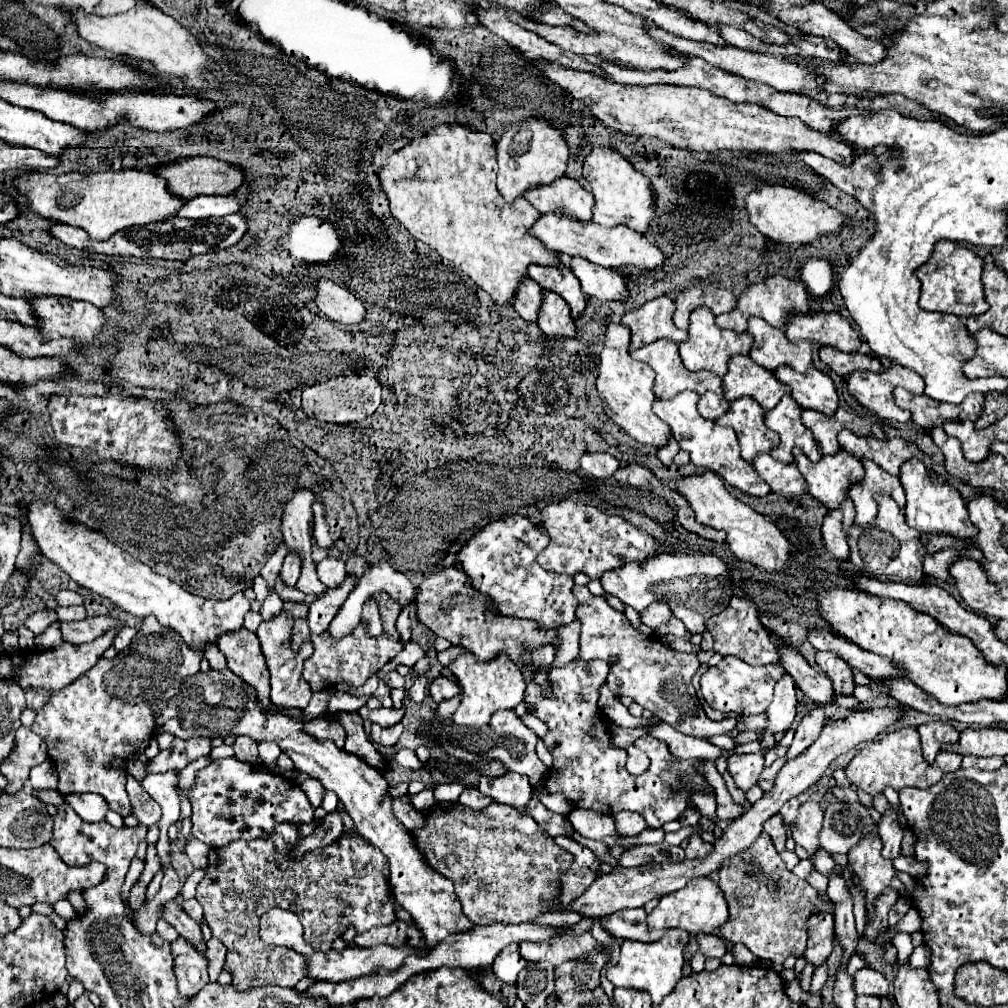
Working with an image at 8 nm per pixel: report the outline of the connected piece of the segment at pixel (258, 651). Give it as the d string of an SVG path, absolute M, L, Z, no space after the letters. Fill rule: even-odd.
M238 630L238 632L228 632L218 640L218 648L226 654L228 668L234 670L246 684L250 684L256 690L258 696L258 706L266 708L268 712L284 712L288 716L304 720L304 712L298 708L282 708L274 706L270 700L270 674L268 666L264 662L262 646L260 640L254 632L248 630Z

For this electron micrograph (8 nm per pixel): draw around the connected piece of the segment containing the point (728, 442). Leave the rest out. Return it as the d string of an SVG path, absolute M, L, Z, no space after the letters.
M686 390L682 394L674 396L672 400L656 400L654 412L662 422L666 422L672 428L674 438L680 442L680 448L690 454L690 460L696 468L716 472L718 476L724 478L724 482L728 482L730 486L734 486L746 494L768 496L770 486L760 480L760 476L754 472L754 468L750 464L746 464L746 460L742 460L740 442L736 438L736 432L732 428L718 426L716 422L702 418L696 410L696 400L698 400L698 394L692 390Z

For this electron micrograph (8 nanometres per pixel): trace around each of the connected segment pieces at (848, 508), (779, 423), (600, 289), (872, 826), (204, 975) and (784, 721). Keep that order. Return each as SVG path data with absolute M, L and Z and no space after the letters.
M846 498L846 504L842 508L836 508L836 512L828 512L822 524L822 540L826 550L838 560L848 560L848 530L854 522L854 504L850 504L850 498Z
M786 394L778 402L776 408L766 412L766 424L780 436L780 446L774 448L774 454L770 454L772 458L776 458L784 464L792 464L794 446L802 448L804 454L812 462L818 462L822 458L812 432L802 424L802 408L796 404L796 400L792 396Z
M572 258L570 264L574 276L582 284L582 292L586 298L598 298L598 300L612 300L612 302L626 302L628 300L628 288L622 274L614 272L612 268L594 266L588 260Z
M832 802L824 814L824 828L820 832L820 844L826 852L848 854L860 838L878 834L878 824L872 820L868 808L860 802Z
M178 936L172 944L174 976L178 980L178 992L182 996L196 996L208 984L208 958L196 950L188 940Z
M786 672L776 688L774 688L774 700L770 704L770 708L766 710L768 718L770 718L770 724L768 728L764 730L762 734L762 746L764 748L772 748L774 746L774 734L776 732L782 732L782 730L788 730L796 718L796 684L792 680L792 676Z

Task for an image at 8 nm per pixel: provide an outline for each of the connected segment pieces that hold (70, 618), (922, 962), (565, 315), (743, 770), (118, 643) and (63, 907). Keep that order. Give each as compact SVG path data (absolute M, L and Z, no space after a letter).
M68 606L68 608L56 608L56 616L60 622L76 622L86 618L86 610L84 606Z
M926 945L916 947L909 958L911 968L927 968L930 961L930 950Z
M546 292L546 300L542 302L542 312L538 316L538 328L552 340L576 336L576 324L570 308L560 296L554 296L554 292Z
M732 754L726 762L730 776L742 792L748 792L758 784L760 772L764 770L764 754Z
M122 628L122 632L118 632L114 638L114 648L118 652L122 652L124 648L128 648L128 644L132 642L134 636L136 636L136 628Z
M67 899L59 900L53 905L55 912L66 921L74 920L77 912Z

